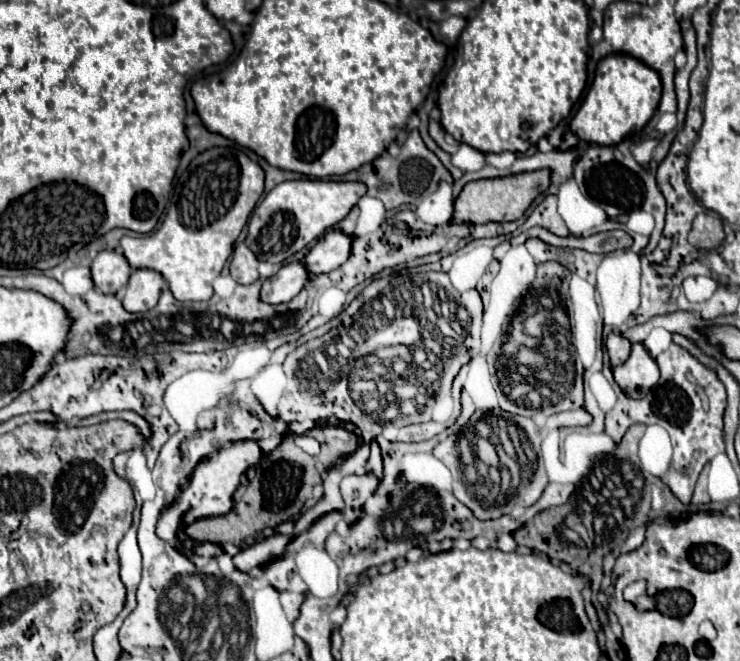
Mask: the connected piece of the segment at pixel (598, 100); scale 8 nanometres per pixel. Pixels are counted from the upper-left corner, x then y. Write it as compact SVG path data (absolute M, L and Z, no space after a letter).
M608 55L600 61L596 77L570 121L570 129L578 139L596 145L618 145L628 137L636 137L650 121L660 103L662 83L654 69L628 55Z

